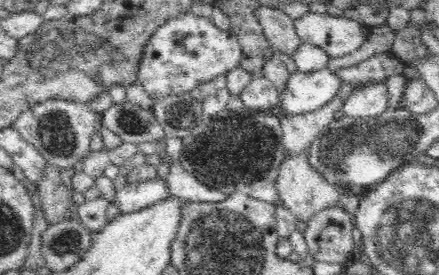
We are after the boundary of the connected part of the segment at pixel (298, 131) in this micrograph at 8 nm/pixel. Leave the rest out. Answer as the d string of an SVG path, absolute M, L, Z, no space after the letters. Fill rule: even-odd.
M343 82L338 94L320 108L303 113L280 114L282 138L279 147L285 151L285 155L293 155L302 150L308 150L311 142L324 130L324 127L327 127L333 121L333 114L341 110L344 99L347 99L354 87L357 87L357 85Z

